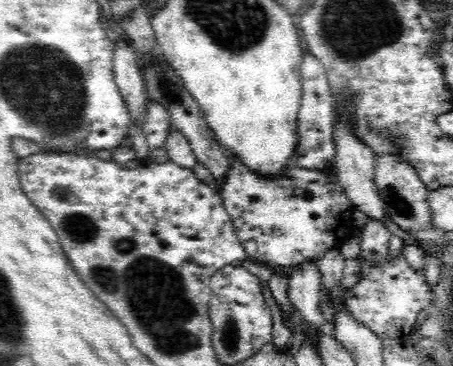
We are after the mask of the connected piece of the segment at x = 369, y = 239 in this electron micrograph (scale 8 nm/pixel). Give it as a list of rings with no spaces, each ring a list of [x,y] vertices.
[[[370,217],[362,227],[359,257],[362,260],[368,259],[370,263],[376,263],[376,265],[383,263],[390,256],[388,255],[390,238],[392,234],[386,225]]]

